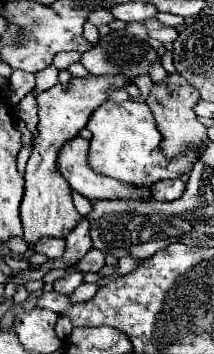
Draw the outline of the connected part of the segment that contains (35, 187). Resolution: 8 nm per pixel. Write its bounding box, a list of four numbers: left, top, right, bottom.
[21,76,127,246]

